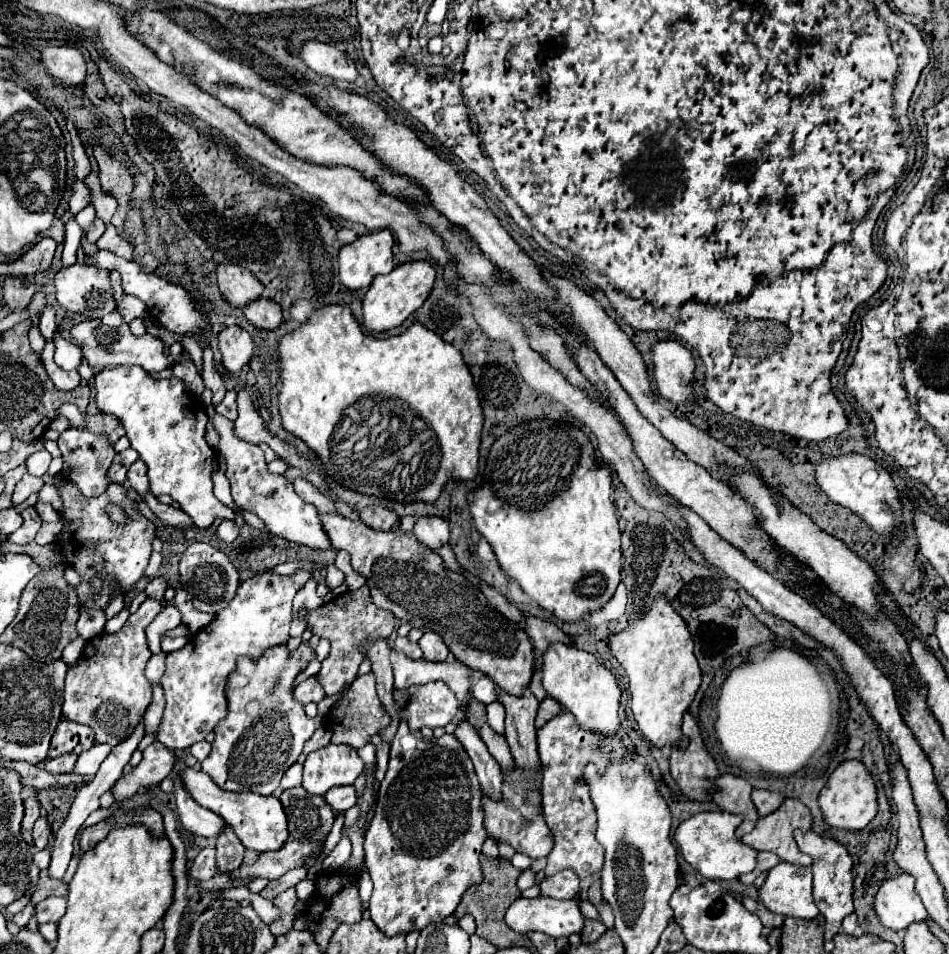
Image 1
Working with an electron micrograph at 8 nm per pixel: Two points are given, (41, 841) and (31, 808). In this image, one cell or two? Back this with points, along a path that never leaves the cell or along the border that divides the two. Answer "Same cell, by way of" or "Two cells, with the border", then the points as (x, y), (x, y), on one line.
Two cells, with the border (33, 848), (34, 842), (32, 837), (32, 831), (35, 822), (40, 818), (40, 816)

